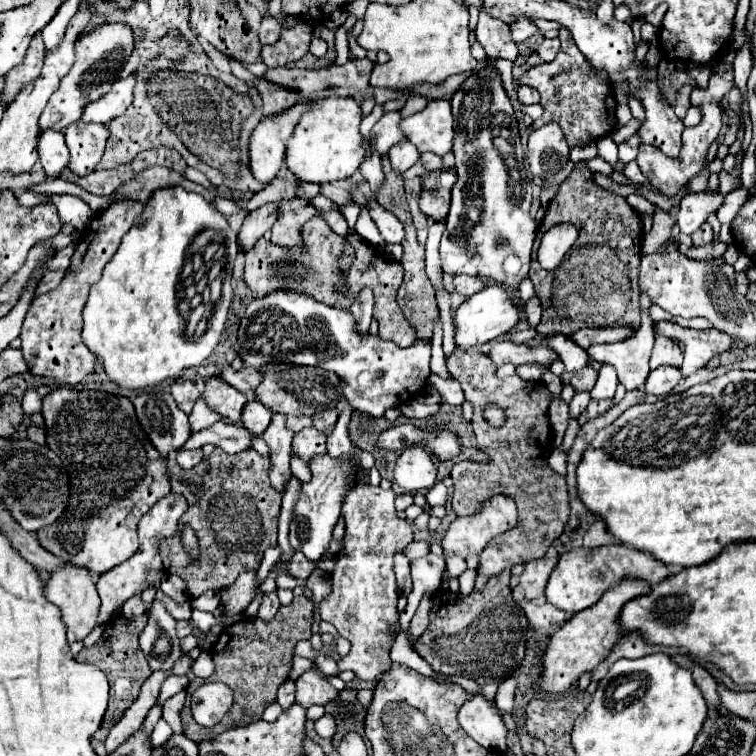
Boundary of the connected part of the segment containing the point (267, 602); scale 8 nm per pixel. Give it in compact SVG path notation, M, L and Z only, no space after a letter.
M276 591L264 593L264 599L262 599L262 603L260 603L260 609L258 609L258 615L256 615L256 617L272 619L272 615L278 611L278 607L280 607L280 601L278 601Z

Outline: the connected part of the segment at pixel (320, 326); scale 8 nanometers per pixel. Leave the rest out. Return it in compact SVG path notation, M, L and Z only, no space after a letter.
M292 289L272 291L248 305L238 331L238 355L244 365L256 369L268 363L292 363L334 371L345 382L344 395L350 405L372 417L382 417L388 407L418 395L430 375L428 341L416 341L400 349L378 335L362 335L356 331L350 311L320 303Z

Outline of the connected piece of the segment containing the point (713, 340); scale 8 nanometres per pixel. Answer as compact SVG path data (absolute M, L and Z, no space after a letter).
M668 321L656 323L654 332L676 339L684 345L684 355L686 355L684 369L682 369L684 377L690 377L692 373L696 373L696 369L704 367L714 355L730 351L736 345L736 341L730 335L718 329L696 331L696 329L686 329Z

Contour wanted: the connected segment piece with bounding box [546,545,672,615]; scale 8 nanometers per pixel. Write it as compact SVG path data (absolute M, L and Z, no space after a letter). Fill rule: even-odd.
M606 545L606 547L594 547L594 549L578 547L562 555L562 559L558 561L558 567L550 575L550 583L546 585L546 601L566 611L568 615L574 615L594 605L622 577L640 577L656 585L664 581L670 573L672 569L664 565L662 561L652 559L652 555L636 551L636 549L628 549L622 545Z

